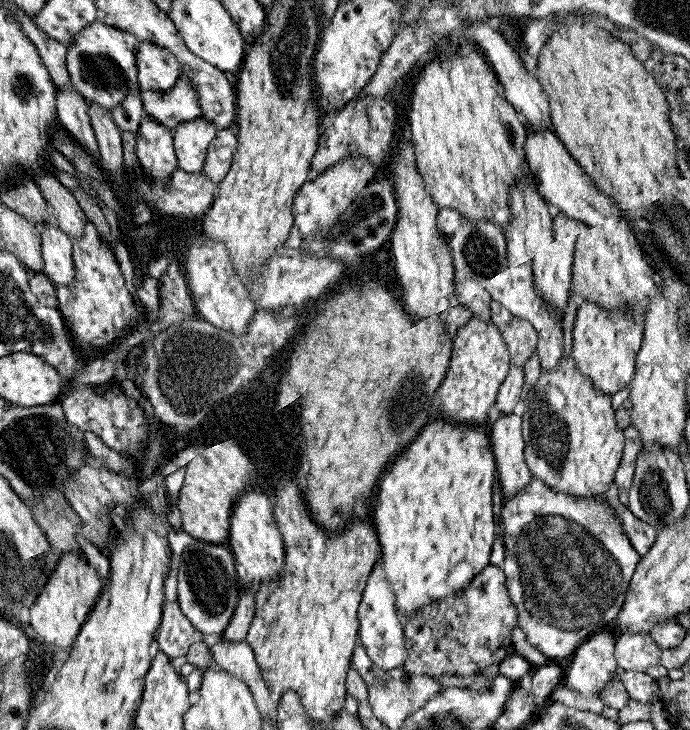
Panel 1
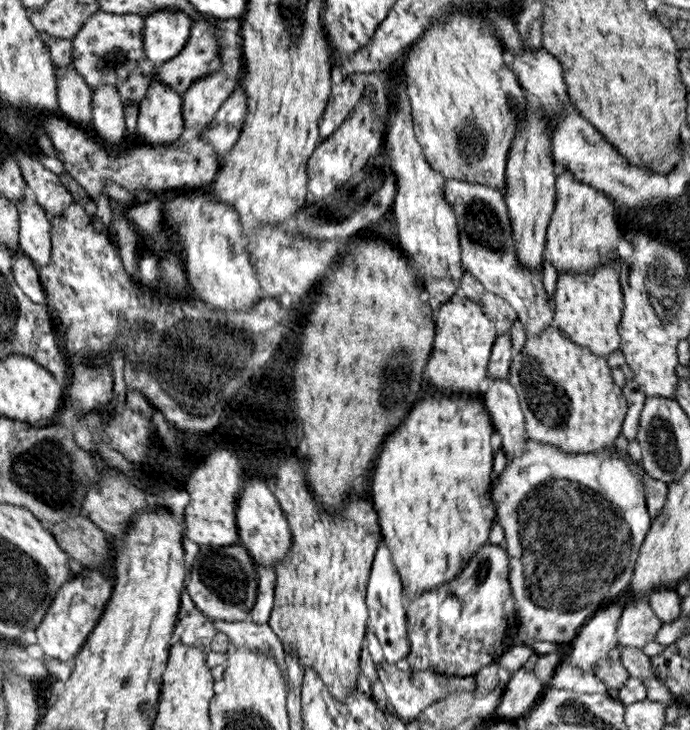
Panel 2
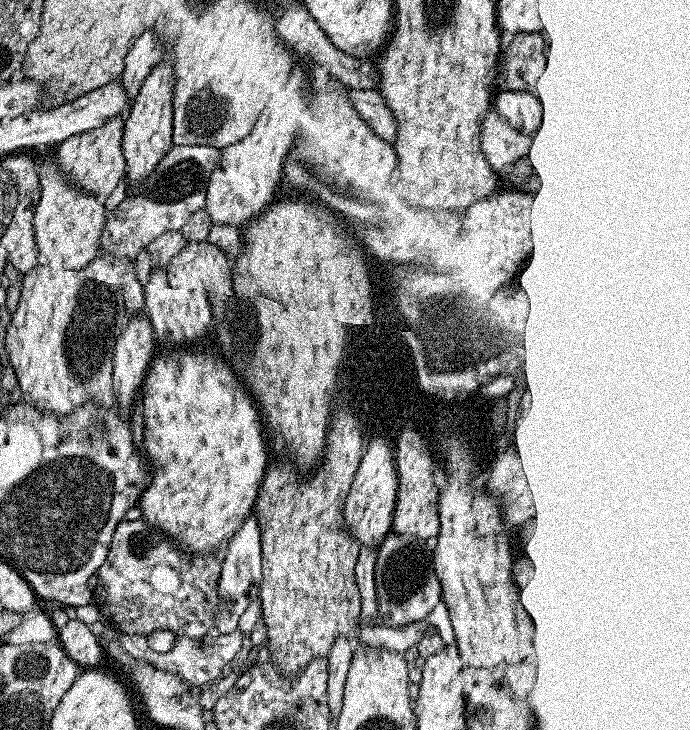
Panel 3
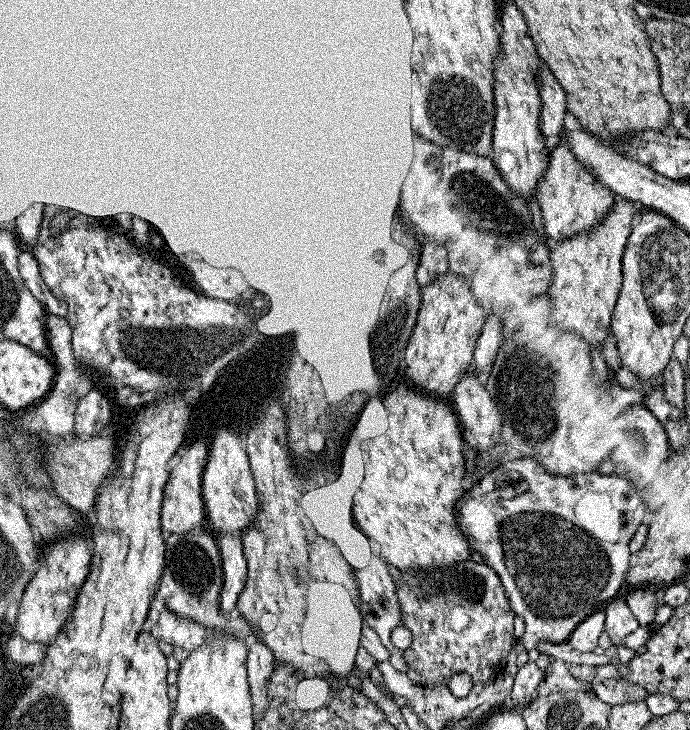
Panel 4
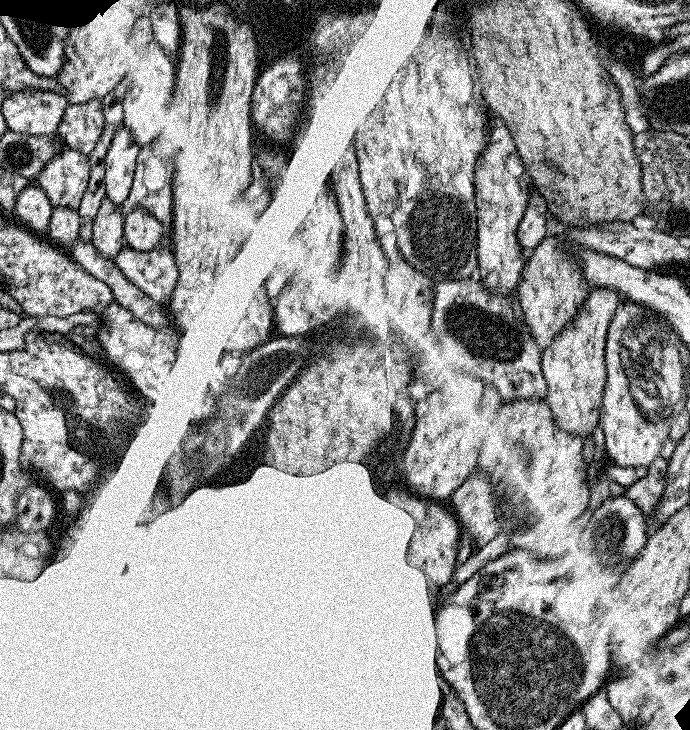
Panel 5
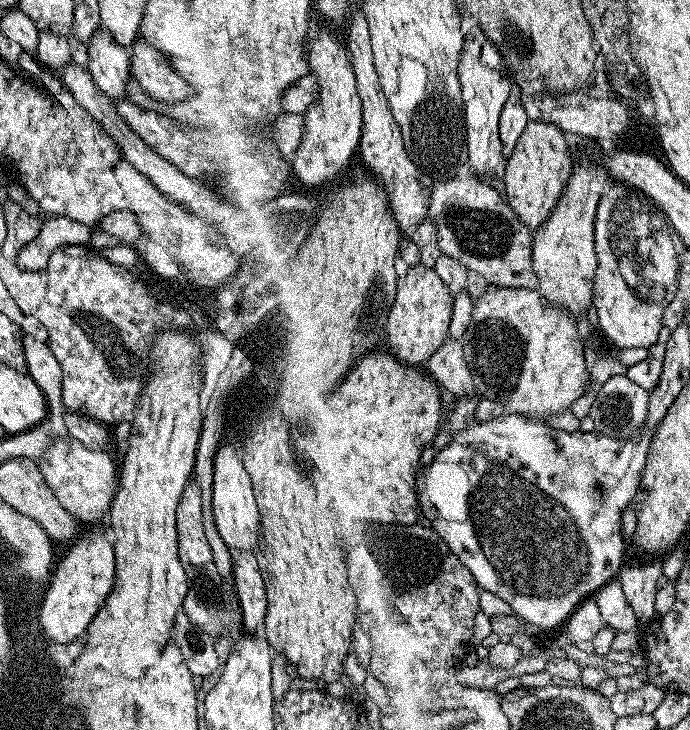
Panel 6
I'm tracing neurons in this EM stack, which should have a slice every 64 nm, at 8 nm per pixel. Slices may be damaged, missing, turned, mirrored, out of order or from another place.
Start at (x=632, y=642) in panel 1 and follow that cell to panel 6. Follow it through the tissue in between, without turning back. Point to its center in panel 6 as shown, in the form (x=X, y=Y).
(x=618, y=616)

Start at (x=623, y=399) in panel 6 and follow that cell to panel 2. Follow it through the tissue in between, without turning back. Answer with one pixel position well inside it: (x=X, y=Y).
(x=669, y=446)

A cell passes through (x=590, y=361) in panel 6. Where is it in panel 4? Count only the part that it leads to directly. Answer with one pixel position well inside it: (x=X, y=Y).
(x=617, y=400)

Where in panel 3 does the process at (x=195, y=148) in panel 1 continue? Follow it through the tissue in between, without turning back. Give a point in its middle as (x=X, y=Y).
(x=523, y=111)

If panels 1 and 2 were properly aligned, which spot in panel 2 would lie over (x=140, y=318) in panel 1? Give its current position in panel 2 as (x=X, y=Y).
(x=140, y=308)

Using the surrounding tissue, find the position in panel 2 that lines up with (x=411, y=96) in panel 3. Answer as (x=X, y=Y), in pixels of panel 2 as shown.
(x=305, y=85)

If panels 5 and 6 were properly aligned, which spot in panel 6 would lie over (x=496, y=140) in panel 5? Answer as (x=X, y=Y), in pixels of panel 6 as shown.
(x=479, y=35)

